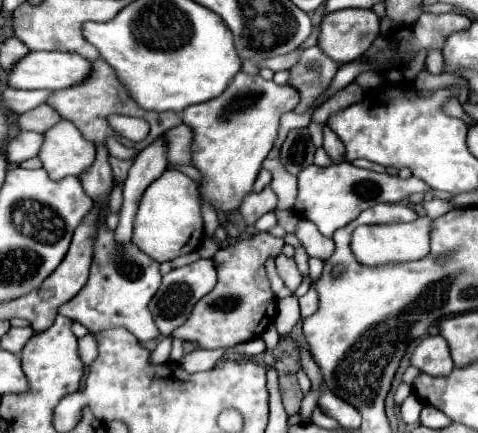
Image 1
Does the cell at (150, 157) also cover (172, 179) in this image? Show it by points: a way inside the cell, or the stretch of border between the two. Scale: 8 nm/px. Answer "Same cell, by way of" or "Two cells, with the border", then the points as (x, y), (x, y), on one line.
Two cells, with the border (131, 241), (134, 217), (138, 211), (142, 195), (147, 186), (159, 178), (159, 176), (162, 176), (163, 172), (166, 172), (167, 168), (170, 167)

